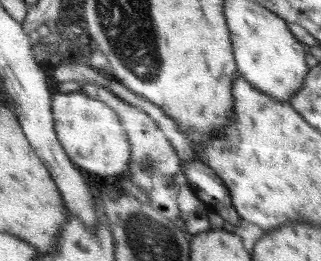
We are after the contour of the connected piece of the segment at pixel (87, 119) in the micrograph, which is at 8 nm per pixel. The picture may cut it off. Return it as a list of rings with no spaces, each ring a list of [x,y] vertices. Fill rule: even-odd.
[[[56,92],[52,97],[55,131],[70,160],[88,177],[125,175],[131,160],[131,143],[118,113],[104,101],[82,94]]]

